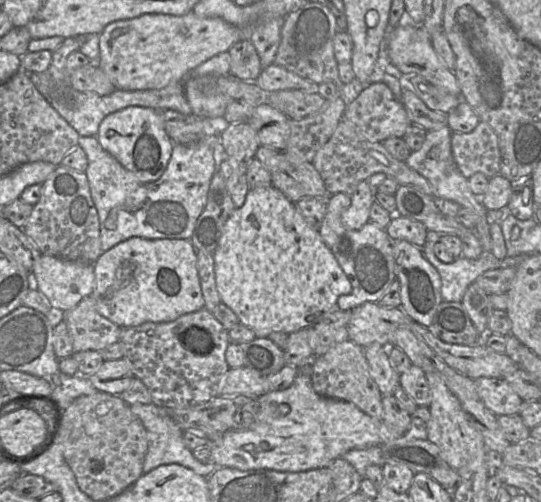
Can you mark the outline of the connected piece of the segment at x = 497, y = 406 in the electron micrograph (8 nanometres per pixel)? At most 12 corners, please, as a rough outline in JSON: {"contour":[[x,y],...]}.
{"contour":[[505,378],[474,381],[496,416],[520,413],[524,401]]}

